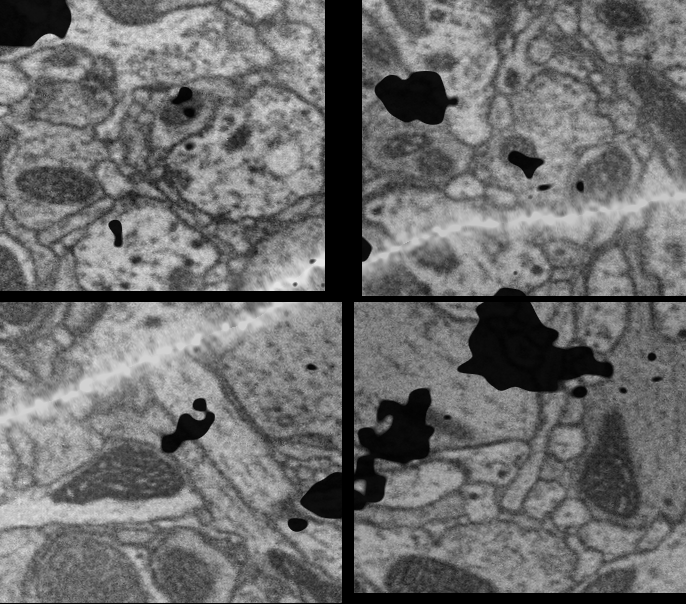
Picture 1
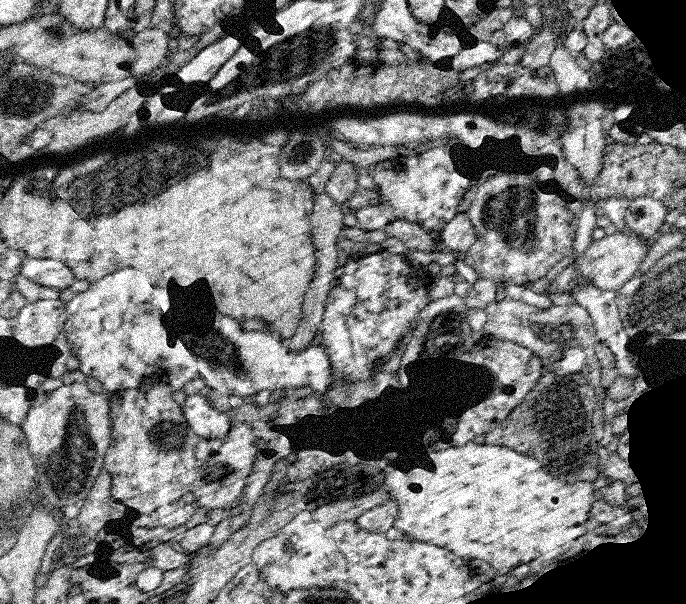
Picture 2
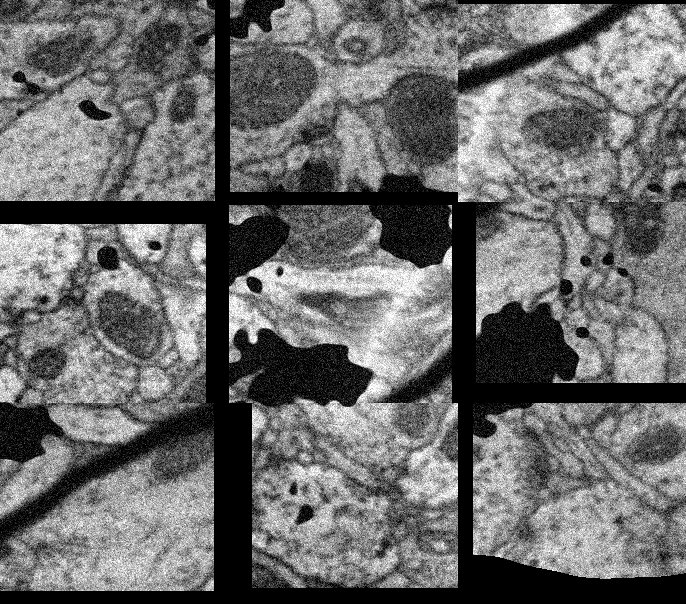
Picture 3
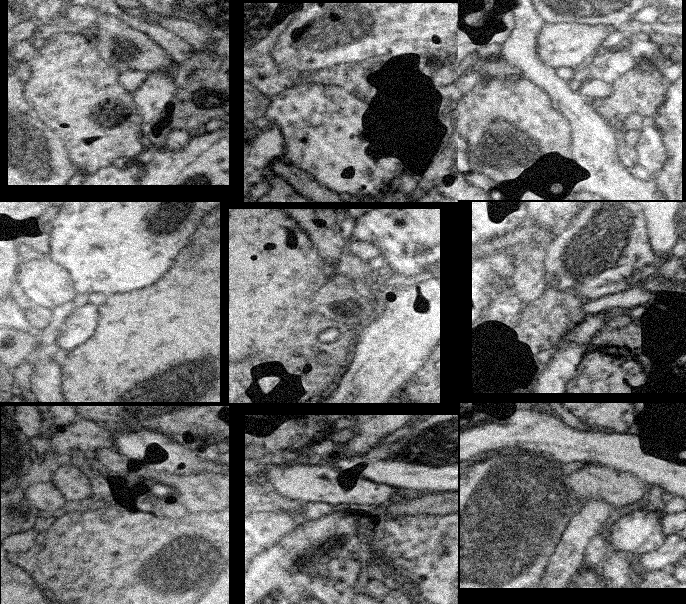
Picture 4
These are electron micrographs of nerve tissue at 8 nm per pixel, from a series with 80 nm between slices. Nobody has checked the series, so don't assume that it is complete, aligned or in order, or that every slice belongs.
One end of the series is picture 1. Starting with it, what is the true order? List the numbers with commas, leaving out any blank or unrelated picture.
1, 3, 4, 2

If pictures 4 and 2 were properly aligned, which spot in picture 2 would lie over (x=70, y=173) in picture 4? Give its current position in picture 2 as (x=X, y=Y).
(x=100, y=401)

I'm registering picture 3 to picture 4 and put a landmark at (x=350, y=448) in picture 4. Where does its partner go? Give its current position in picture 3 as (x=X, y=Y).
(x=53, y=461)

